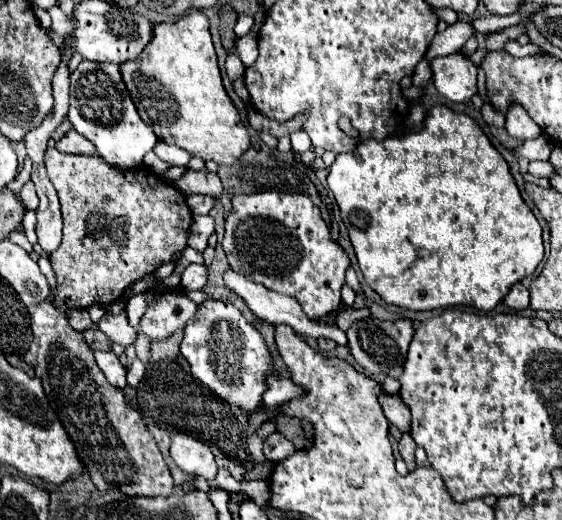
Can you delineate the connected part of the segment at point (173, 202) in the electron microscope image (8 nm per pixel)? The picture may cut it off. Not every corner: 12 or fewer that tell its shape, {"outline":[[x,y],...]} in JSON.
{"outline":[[44,154],[68,314],[186,248],[186,196],[148,168]]}

